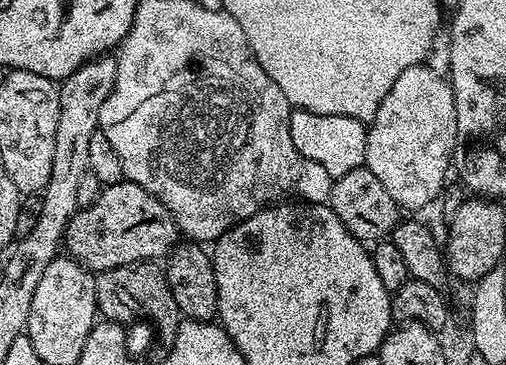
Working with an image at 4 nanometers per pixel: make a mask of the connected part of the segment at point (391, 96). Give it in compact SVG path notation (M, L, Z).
M428 64L412 65L391 85L369 125L365 166L378 177L397 206L405 211L420 210L431 203L433 205L441 197L447 183L448 168L457 149L456 138L457 106L449 79L445 75L440 76Z

